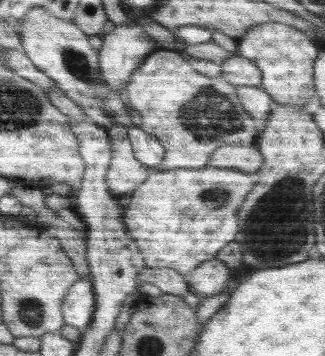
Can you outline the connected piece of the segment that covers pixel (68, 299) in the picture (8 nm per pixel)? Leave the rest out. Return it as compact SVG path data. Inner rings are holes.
M88 277L80 278L68 290L61 307L65 325L83 330L93 320L95 310L95 294L93 284Z

